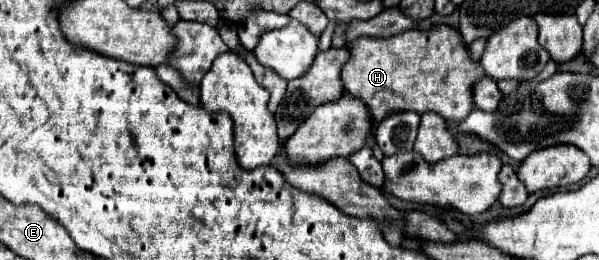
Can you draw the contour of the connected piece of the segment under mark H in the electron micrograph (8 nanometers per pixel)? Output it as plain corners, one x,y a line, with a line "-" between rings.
435,26
433,30
427,32
419,32
419,30
407,30
389,38
367,38
367,36
359,36
355,40
349,42
349,52
351,58
347,60
347,64
343,66
341,72
341,80
343,80
343,90
353,96
359,98
369,114
371,114
371,122
373,126
377,126
379,122
383,122
387,116
395,114
395,112
417,112
417,114
427,114
427,112
435,112
443,118
465,118
473,104
473,82
483,76
483,70
479,66
479,62
473,62
469,58
469,52
461,40
461,34
451,28
451,26

